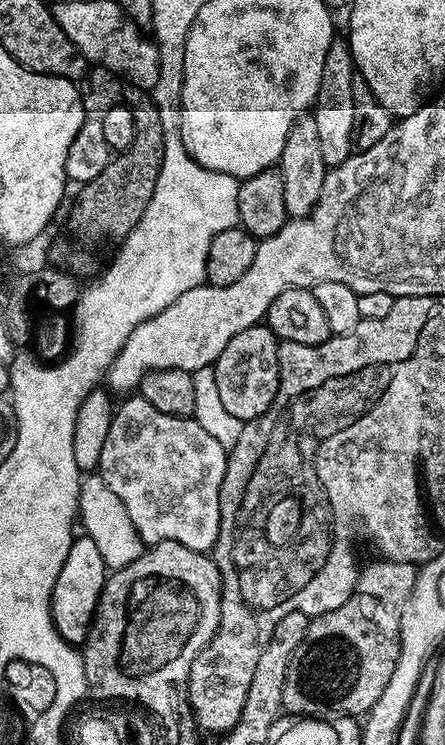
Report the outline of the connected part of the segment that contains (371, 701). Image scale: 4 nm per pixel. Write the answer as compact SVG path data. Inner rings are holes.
M376 558L373 564L359 569L356 577L356 590L352 597L338 610L330 610L309 619L304 640L293 654L292 661L284 683L283 711L296 718L360 718L372 711L378 702L382 690L390 682L390 674L394 674L394 666L400 657L400 619L405 606L412 596L416 585L417 565L407 564L401 560Z

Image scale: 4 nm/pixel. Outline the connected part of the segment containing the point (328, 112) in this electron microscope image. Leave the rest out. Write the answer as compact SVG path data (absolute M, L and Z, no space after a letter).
M333 39L322 65L322 82L316 95L316 103L311 109L310 118L318 126L318 143L322 149L322 162L325 169L336 168L353 155L350 146L350 130L354 130L354 90L352 79L358 75L352 62L352 51L343 39Z

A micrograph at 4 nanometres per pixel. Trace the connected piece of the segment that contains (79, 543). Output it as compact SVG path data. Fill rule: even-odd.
M77 535L66 554L51 596L51 616L55 628L65 641L73 646L84 641L89 630L92 616L99 600L102 600L108 569L104 558L90 536Z

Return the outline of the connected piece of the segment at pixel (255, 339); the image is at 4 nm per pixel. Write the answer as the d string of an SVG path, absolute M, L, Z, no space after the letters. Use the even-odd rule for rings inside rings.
M263 323L242 330L242 334L234 334L230 342L226 342L226 350L216 359L214 378L218 382L218 394L226 411L234 414L234 418L245 422L257 420L274 402L280 385L280 359L278 350L281 341Z

